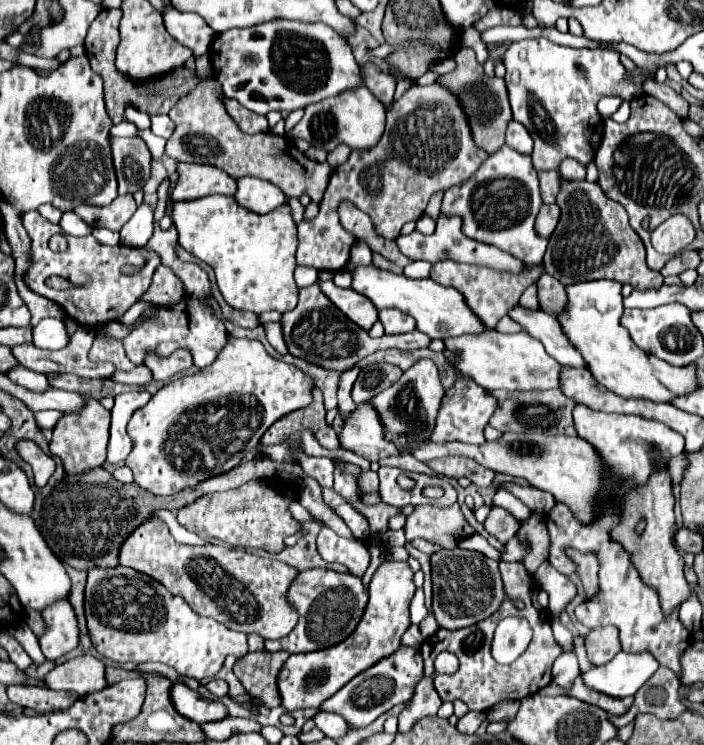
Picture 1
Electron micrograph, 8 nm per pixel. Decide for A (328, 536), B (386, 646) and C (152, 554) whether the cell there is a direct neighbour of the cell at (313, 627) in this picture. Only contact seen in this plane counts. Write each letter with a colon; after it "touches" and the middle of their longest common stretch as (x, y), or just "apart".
A: touches (353, 574)
B: touches (345, 637)
C: touches (292, 607)

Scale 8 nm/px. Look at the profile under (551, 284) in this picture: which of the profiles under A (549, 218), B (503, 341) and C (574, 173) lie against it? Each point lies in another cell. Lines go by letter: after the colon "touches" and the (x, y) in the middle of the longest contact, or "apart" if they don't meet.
A: apart
B: apart
C: apart

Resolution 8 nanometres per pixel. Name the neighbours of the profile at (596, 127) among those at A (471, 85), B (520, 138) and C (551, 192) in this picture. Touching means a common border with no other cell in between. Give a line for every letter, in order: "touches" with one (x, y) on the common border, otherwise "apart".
A: touches (508, 97)
B: touches (527, 130)
C: touches (548, 170)

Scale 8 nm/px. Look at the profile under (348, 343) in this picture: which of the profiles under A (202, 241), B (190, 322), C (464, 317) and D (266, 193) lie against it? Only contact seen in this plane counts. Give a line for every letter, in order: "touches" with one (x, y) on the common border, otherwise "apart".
A: touches (295, 305)
B: apart
C: touches (424, 333)
D: apart

